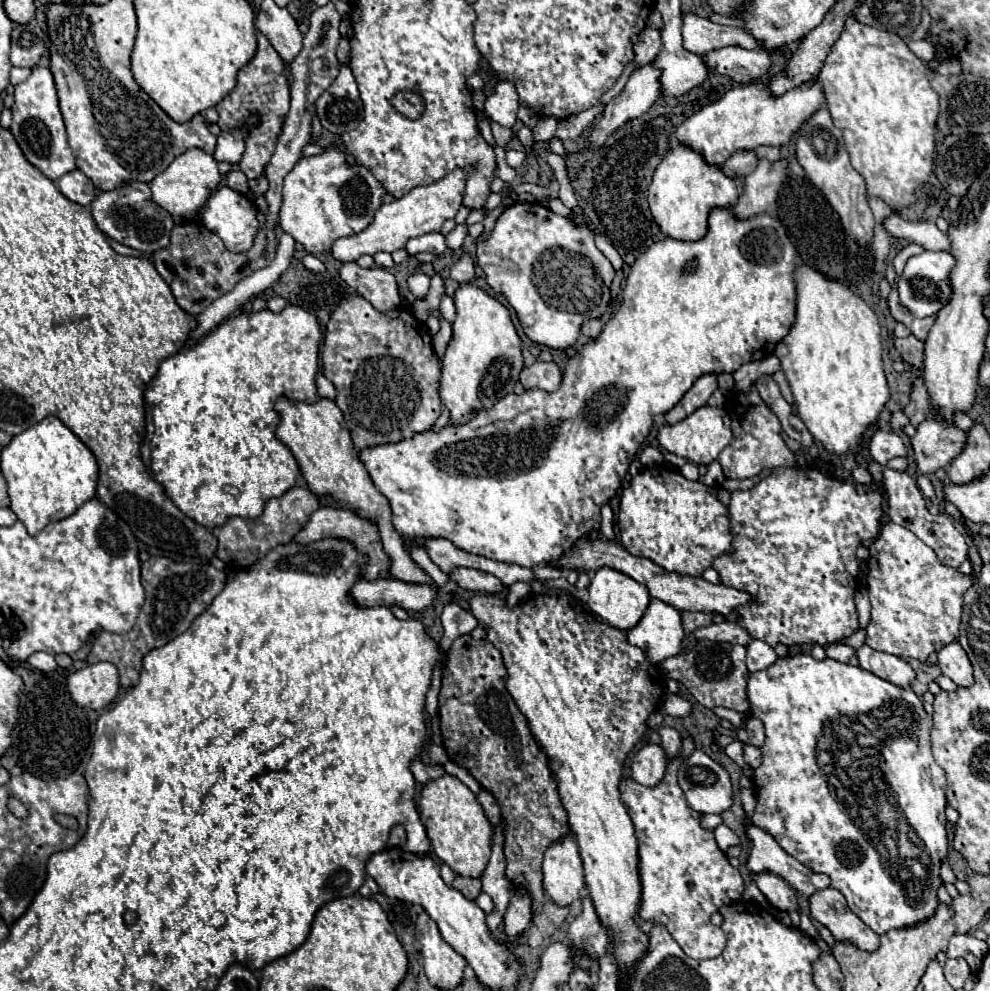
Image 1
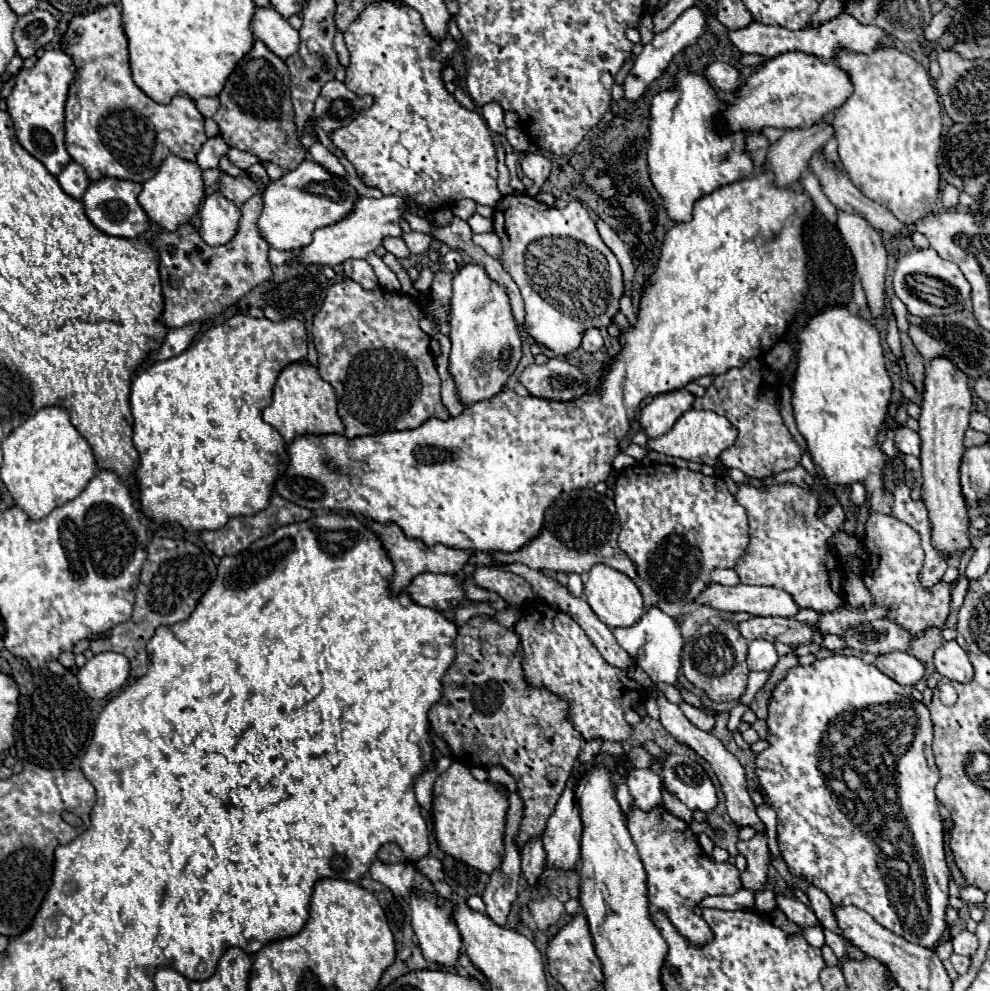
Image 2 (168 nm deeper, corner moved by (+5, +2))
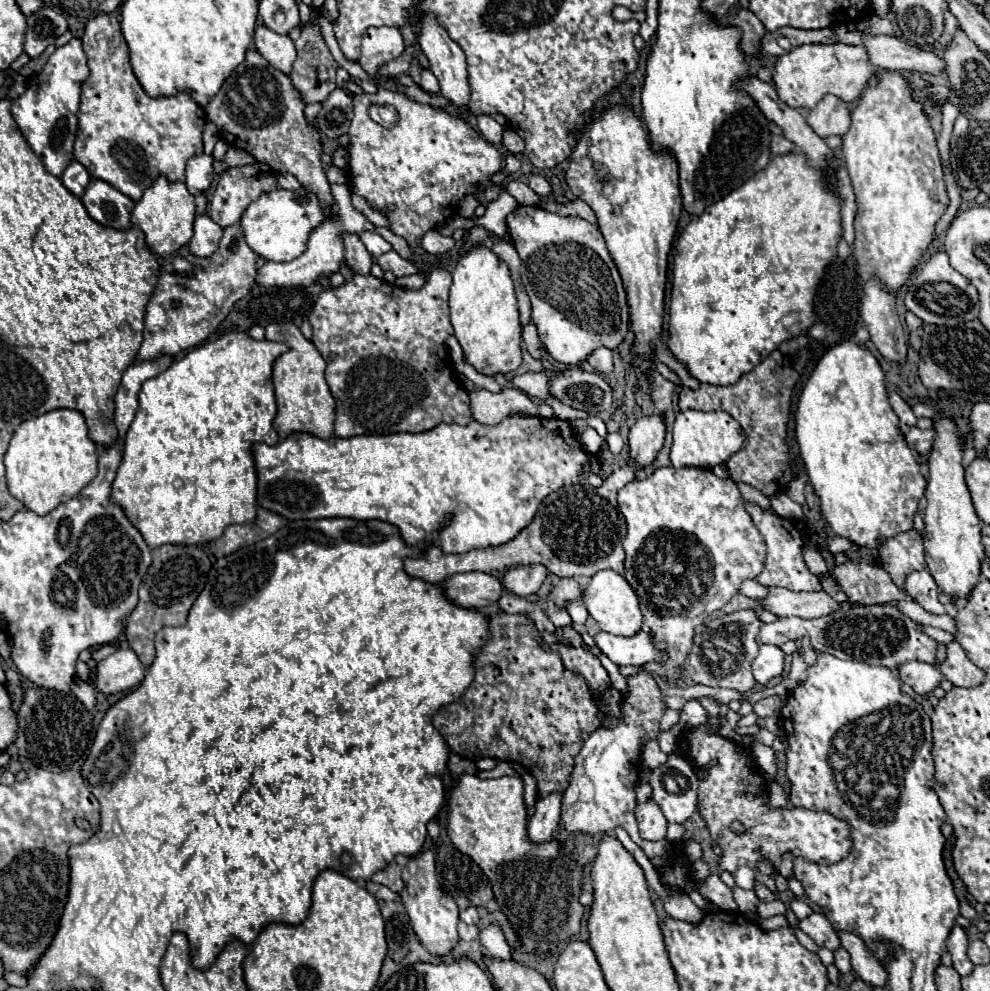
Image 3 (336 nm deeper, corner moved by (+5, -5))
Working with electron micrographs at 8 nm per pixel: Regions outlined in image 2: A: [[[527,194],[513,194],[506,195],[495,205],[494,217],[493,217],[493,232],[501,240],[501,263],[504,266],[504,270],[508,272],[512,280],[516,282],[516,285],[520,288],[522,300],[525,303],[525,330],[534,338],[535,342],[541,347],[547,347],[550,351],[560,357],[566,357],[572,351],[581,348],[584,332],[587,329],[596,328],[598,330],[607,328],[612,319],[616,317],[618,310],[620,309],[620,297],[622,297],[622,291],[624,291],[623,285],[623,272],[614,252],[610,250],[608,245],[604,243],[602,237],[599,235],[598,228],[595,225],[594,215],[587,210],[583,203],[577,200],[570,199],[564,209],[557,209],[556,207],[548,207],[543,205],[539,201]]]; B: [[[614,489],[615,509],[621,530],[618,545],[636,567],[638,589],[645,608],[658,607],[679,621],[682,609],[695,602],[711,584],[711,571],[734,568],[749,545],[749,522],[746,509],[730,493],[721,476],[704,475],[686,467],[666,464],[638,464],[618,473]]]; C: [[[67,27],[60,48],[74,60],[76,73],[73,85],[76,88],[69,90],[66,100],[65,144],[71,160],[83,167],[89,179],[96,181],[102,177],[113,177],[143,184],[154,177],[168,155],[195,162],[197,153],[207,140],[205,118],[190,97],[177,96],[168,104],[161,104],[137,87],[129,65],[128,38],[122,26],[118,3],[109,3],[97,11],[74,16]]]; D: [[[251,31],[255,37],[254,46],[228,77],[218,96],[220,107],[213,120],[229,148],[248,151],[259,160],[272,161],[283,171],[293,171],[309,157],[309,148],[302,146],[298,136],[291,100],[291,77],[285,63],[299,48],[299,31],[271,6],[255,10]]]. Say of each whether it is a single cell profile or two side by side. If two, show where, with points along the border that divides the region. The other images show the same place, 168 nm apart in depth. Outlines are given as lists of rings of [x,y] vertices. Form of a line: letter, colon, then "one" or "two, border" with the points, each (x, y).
A: one
B: one
C: one
D: two, border (255, 40), (261, 40), (284, 62)

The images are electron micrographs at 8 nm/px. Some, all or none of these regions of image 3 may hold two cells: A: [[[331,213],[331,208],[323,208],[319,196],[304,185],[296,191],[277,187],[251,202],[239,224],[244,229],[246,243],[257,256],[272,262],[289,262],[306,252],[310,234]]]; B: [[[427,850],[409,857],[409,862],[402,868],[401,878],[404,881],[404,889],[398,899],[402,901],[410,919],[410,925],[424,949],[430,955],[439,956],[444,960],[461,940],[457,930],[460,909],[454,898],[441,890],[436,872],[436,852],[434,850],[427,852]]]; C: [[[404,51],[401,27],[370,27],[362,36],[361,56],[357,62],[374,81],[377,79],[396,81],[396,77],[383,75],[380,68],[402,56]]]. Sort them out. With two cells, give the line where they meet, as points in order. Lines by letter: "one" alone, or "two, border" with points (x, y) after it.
A: one
B: one
C: one

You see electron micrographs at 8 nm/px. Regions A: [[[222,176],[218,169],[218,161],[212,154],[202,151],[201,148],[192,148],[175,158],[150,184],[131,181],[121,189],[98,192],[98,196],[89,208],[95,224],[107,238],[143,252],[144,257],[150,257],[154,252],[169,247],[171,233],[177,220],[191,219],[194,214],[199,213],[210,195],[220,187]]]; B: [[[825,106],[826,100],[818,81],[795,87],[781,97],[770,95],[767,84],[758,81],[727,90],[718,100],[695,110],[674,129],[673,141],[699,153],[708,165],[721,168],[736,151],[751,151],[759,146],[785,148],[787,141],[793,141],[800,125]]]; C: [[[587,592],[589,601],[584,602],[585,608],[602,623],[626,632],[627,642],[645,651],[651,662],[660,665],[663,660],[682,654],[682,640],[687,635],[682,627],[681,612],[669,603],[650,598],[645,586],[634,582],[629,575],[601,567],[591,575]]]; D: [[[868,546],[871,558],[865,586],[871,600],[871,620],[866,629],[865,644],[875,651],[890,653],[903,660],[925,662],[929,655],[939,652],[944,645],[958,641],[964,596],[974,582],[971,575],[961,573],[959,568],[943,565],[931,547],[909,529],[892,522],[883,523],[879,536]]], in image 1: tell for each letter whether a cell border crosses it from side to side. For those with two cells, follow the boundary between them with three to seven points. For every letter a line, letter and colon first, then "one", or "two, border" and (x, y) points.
A: two, border (150, 184), (151, 197), (177, 219)
B: one
C: two, border (650, 598), (640, 619), (626, 632)
D: one

